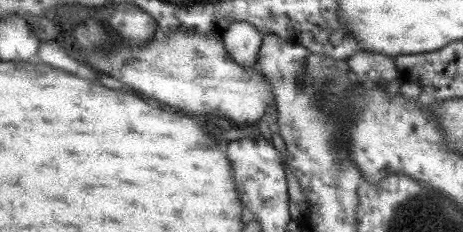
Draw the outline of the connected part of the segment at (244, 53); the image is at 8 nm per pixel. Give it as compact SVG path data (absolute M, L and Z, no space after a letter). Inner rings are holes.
M233 22L227 26L222 40L229 55L239 66L249 68L258 62L262 46L262 34L251 23Z

